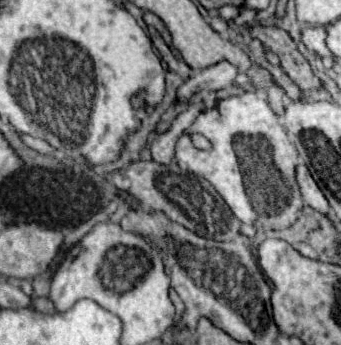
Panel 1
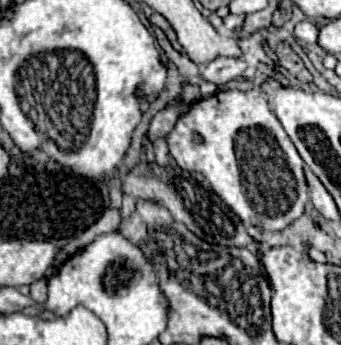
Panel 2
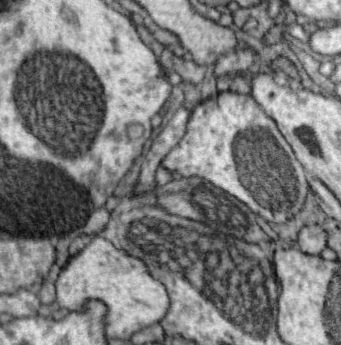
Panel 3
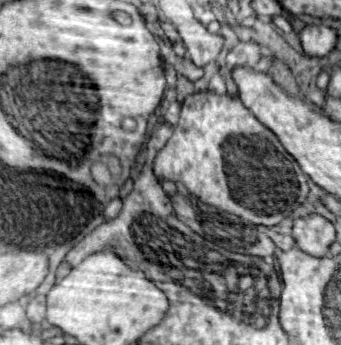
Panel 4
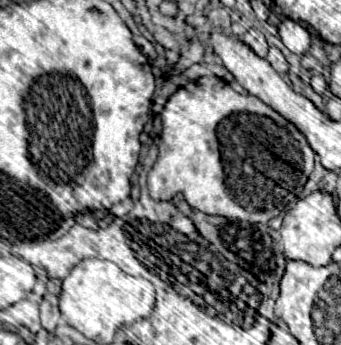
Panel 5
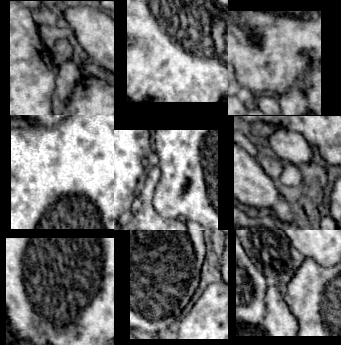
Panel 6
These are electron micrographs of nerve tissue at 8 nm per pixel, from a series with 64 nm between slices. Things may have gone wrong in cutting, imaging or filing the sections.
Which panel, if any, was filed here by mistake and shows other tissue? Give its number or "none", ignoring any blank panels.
none

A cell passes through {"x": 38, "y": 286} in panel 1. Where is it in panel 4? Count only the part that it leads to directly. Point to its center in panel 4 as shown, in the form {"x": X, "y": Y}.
{"x": 36, "y": 309}

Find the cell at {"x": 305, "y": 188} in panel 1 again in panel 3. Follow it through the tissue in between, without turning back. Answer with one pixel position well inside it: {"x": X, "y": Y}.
{"x": 330, "y": 204}

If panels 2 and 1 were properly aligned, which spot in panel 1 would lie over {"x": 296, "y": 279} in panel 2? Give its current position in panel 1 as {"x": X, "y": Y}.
{"x": 296, "y": 275}

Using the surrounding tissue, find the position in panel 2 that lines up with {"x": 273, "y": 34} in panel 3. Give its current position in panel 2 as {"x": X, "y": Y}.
{"x": 271, "y": 34}

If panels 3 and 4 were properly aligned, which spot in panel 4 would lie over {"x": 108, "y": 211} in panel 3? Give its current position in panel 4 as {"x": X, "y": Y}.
{"x": 119, "y": 204}

